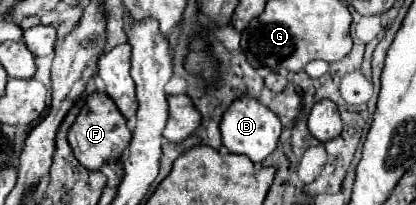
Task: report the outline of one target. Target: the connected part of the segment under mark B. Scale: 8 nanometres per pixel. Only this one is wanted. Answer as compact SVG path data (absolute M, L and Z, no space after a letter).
M240 96L224 112L220 130L222 130L222 144L232 154L244 154L252 162L262 162L276 148L282 124L278 120L278 116L272 110L268 110L260 100L256 100L252 96Z

